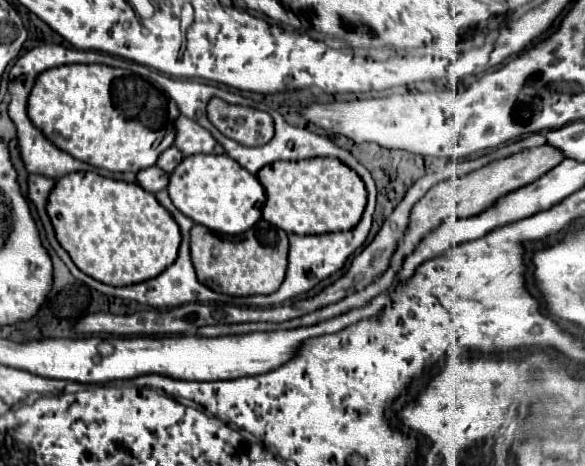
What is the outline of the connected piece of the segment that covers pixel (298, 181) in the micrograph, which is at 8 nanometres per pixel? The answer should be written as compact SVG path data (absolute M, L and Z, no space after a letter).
M309 158L299 162L273 162L257 172L267 200L263 218L285 232L325 234L351 230L367 204L363 180L337 158Z

